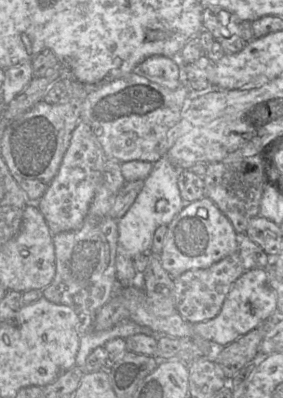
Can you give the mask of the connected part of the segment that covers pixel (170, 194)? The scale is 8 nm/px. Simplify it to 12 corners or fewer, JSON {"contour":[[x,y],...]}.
{"contour":[[164,155],[118,219],[120,249],[150,252],[183,209],[177,168]]}

